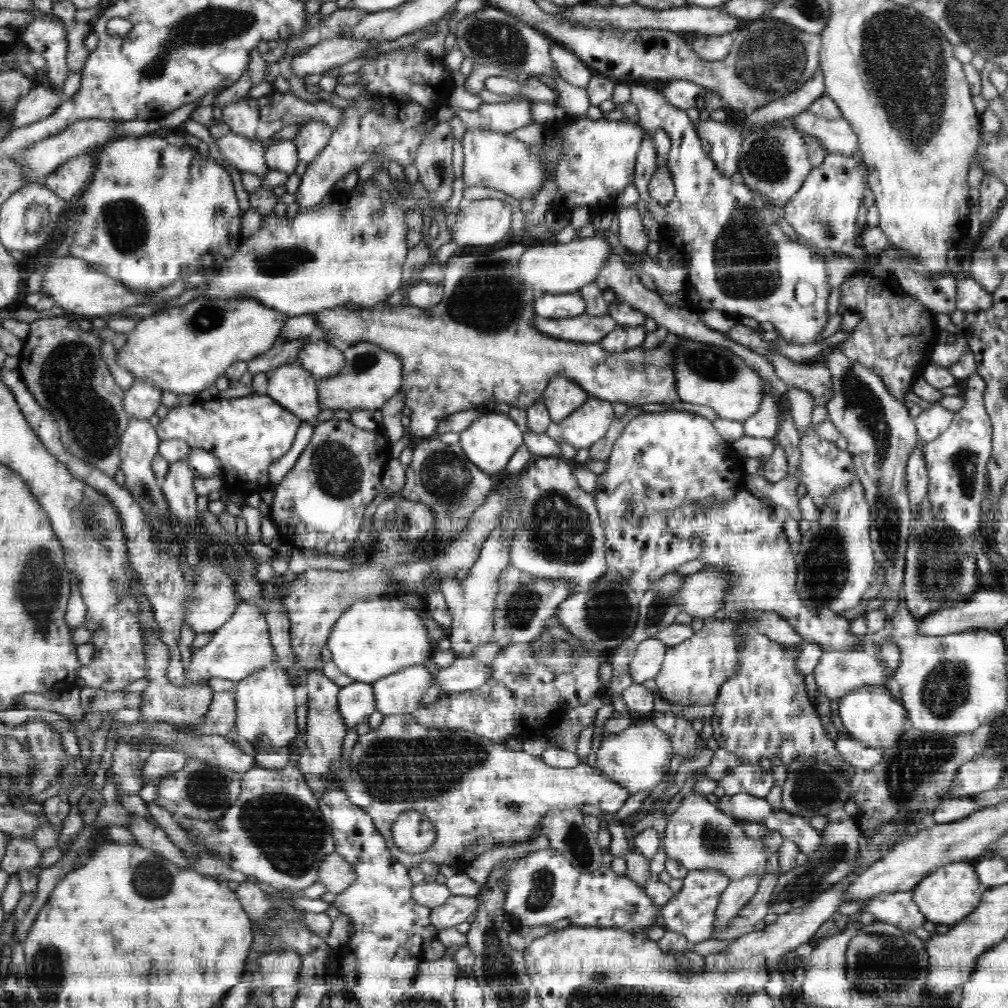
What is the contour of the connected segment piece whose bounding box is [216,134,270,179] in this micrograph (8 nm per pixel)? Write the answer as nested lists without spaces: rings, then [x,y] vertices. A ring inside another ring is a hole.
[[[229,134],[216,141],[224,157],[240,171],[265,178],[270,170],[265,162],[265,148],[244,135]]]

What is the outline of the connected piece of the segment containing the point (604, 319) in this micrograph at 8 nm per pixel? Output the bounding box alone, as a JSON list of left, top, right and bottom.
[534,313,616,343]

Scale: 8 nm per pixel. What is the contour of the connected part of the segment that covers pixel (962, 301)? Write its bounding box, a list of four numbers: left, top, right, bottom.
[955,270,993,312]

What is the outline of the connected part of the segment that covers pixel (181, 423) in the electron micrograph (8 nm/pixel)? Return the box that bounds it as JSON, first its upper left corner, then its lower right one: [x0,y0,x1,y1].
[155,394,301,497]

